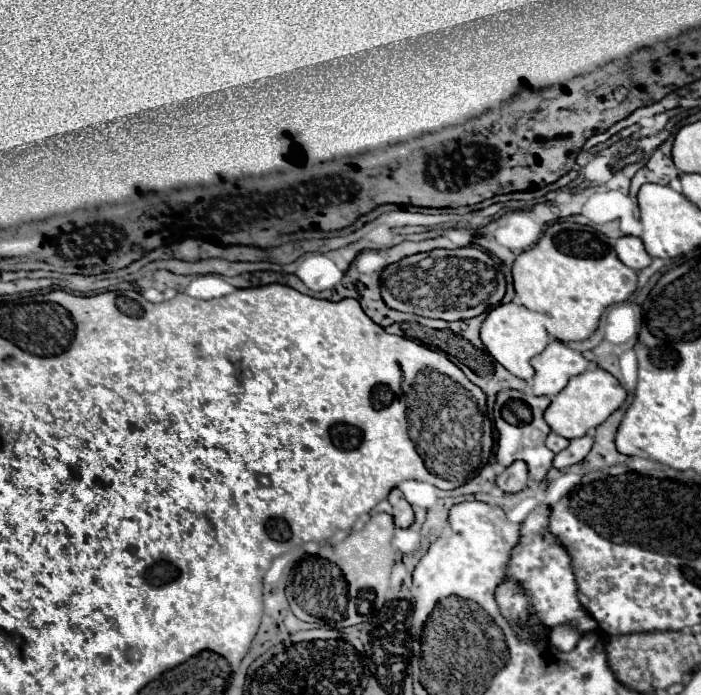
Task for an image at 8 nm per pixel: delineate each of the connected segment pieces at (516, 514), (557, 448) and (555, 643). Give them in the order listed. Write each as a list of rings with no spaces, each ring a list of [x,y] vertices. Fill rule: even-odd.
[[[526,499],[526,501],[522,501],[516,509],[512,509],[512,511],[508,511],[506,513],[506,517],[510,519],[510,521],[516,521],[516,523],[520,523],[532,509],[534,509],[534,505],[536,505],[536,501],[534,499]]]
[[[550,433],[550,435],[546,437],[546,447],[548,447],[550,451],[554,451],[554,453],[560,453],[562,449],[566,449],[568,443],[570,443],[568,439],[564,439],[564,437],[556,435],[556,433]]]
[[[560,625],[560,627],[556,627],[556,629],[548,635],[550,645],[552,645],[554,649],[558,649],[558,651],[564,651],[564,653],[572,651],[572,649],[576,647],[578,639],[580,639],[580,635],[578,635],[572,627],[568,627],[568,625]]]

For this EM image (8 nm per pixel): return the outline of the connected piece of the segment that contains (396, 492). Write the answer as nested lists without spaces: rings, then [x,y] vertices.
[[[392,489],[390,495],[388,495],[388,501],[390,501],[392,509],[394,509],[392,515],[394,515],[396,527],[408,527],[414,521],[414,513],[412,513],[410,503],[404,499],[402,491],[400,489]]]

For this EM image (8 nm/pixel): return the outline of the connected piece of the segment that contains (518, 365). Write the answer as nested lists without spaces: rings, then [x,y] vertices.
[[[515,294],[514,299],[508,304],[498,305],[494,307],[488,317],[482,323],[480,329],[480,339],[486,345],[488,353],[504,367],[508,369],[512,375],[528,381],[534,377],[534,369],[532,369],[532,357],[540,355],[546,345],[548,345],[548,335],[546,335],[546,327],[542,323],[542,315],[540,313],[532,313],[528,311],[522,303],[520,297]]]

